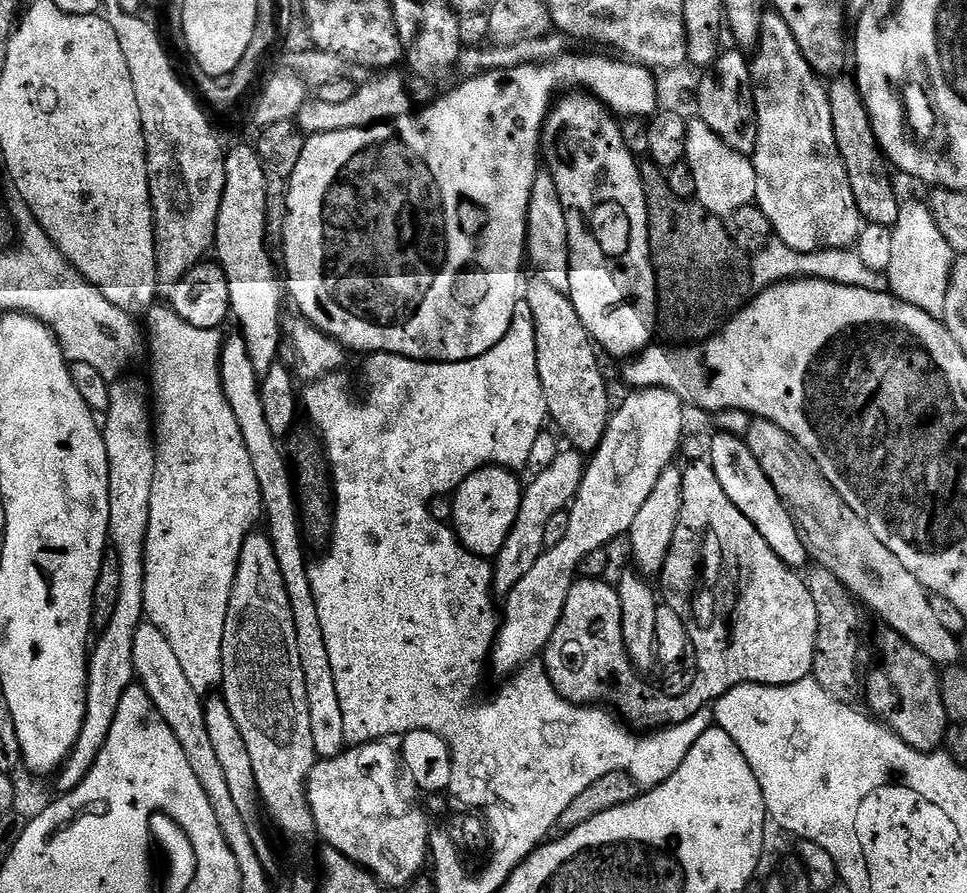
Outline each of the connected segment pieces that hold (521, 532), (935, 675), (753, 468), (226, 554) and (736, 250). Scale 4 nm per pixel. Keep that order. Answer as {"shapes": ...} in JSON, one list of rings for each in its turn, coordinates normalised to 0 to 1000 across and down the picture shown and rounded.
{"shapes":[[[[581,504],[569,517],[569,522],[557,525],[550,539],[545,539],[542,546],[542,557],[536,571],[536,580],[523,602],[523,611],[511,625],[509,638],[509,657],[514,664],[524,665],[544,647],[544,642],[556,629],[556,625],[563,618],[562,604],[564,601],[565,589],[568,588],[569,580],[578,572],[584,571],[596,559],[596,551],[600,546],[600,541],[604,534],[606,515],[601,507],[595,504]]],[[[921,705],[915,709],[910,717],[914,725],[914,745],[896,757],[897,796],[927,820],[937,835],[950,842],[967,842],[977,832],[982,814],[978,791],[974,791],[972,753],[962,737],[956,736],[929,709]]],[[[750,484],[737,487],[736,514],[734,516],[738,531],[743,531],[743,540],[747,540],[747,549],[751,549],[751,558],[780,585],[784,598],[796,607],[796,616],[809,625],[817,635],[827,638],[831,630],[837,630],[836,614],[831,610],[831,602],[815,566],[809,562],[807,554],[800,549],[796,535],[784,522],[784,513],[776,508],[772,492],[756,488]]],[[[165,338],[158,340],[153,346],[151,357],[153,357],[151,394],[157,398],[155,443],[163,460],[159,466],[159,492],[161,494],[159,544],[155,549],[155,589],[151,594],[151,616],[149,617],[149,689],[152,698],[163,701],[163,705],[168,705],[168,710],[172,710],[176,723],[180,723],[180,728],[184,732],[184,742],[188,745],[188,751],[192,755],[196,768],[201,768],[205,778],[211,782],[222,776],[232,764],[230,759],[230,705],[234,705],[234,683],[238,679],[242,643],[246,638],[246,625],[252,610],[252,604],[268,588],[265,586],[270,586],[273,563],[267,549],[267,535],[263,535],[263,522],[259,522],[259,508],[254,508],[254,495],[250,495],[250,482],[246,482],[242,459],[238,459],[238,450],[234,446],[232,429],[228,422],[228,391],[232,389],[233,377],[221,367],[209,370],[205,365],[191,363],[188,356],[184,356],[184,352],[177,343],[171,343]]],[[[666,177],[661,180],[661,185],[670,236],[670,274],[674,286],[674,301],[678,308],[680,372],[696,386],[715,387],[739,376],[750,359],[769,344],[771,333],[780,323],[778,301],[770,283],[755,267],[746,243],[729,235],[719,223],[701,222],[701,217],[693,213],[688,189],[681,188],[676,180]]]]}

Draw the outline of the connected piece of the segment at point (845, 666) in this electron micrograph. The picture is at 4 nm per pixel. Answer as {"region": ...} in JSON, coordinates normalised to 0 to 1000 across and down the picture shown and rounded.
{"region":[[[844,634],[841,637],[834,645],[842,680],[846,682],[846,719],[840,757],[859,779],[873,782],[876,775],[891,766],[891,757],[888,757],[889,733],[893,730],[893,717],[889,713],[893,703],[893,694],[889,691],[891,681],[878,658],[856,636]]]}

